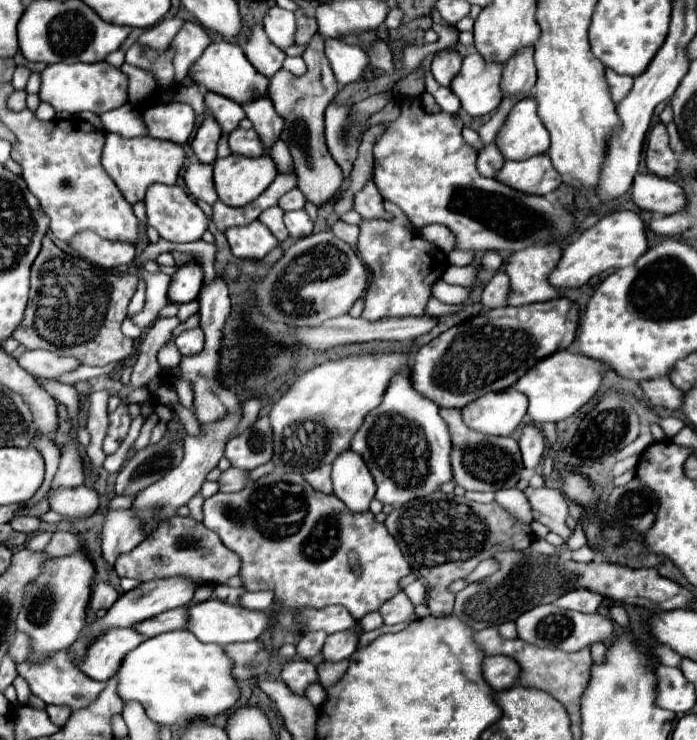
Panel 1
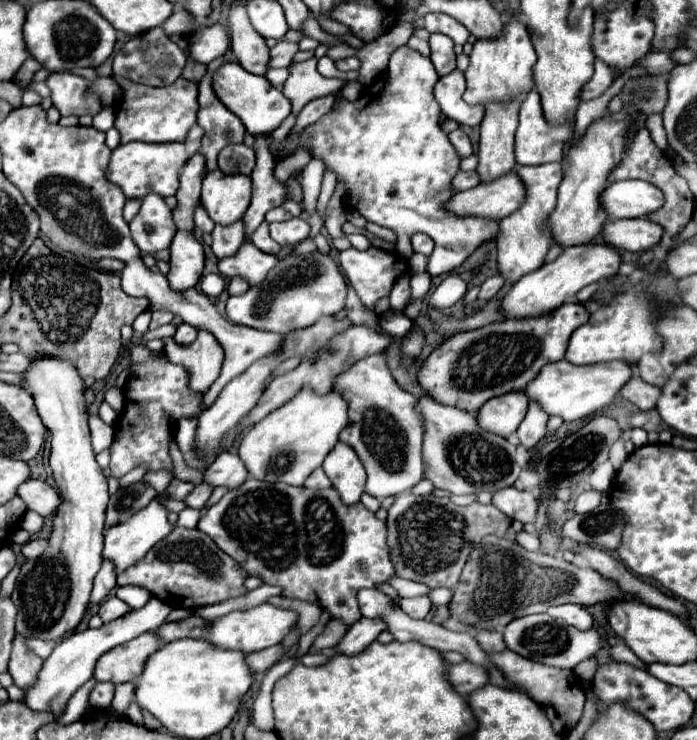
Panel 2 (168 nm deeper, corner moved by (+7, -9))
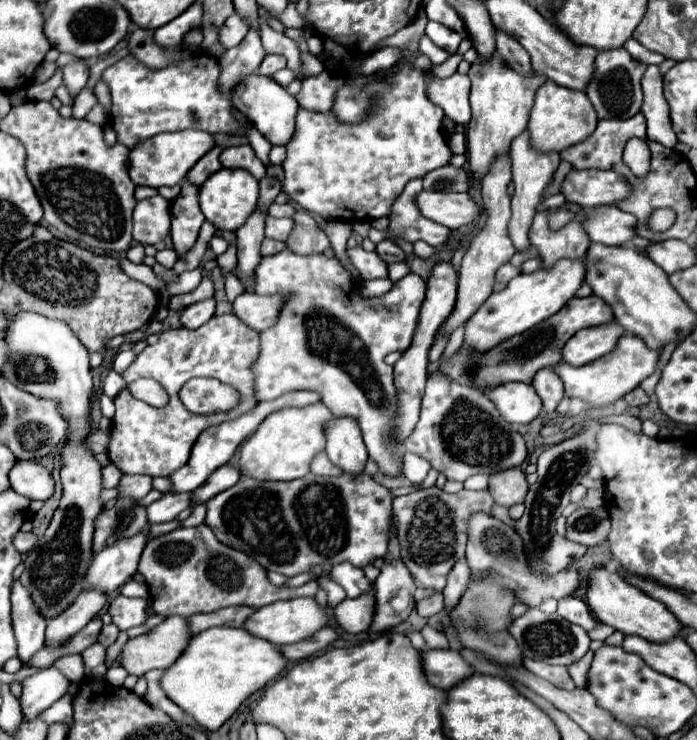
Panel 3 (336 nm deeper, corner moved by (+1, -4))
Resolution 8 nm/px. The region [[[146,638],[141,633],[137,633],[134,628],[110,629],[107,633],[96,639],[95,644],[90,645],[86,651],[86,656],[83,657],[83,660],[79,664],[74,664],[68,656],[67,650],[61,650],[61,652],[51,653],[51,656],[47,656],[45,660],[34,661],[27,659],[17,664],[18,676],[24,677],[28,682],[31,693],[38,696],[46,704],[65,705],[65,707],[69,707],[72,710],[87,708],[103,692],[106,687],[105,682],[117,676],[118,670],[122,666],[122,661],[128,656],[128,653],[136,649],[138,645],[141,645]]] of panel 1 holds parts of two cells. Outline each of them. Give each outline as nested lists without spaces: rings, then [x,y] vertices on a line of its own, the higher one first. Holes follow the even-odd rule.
[[[134,628],[110,629],[96,639],[95,644],[90,645],[86,656],[75,667],[95,681],[107,682],[117,676],[128,653],[141,645],[146,638]]]
[[[67,650],[51,653],[45,660],[25,660],[17,664],[18,676],[26,679],[29,690],[38,696],[44,703],[53,705],[65,705],[72,710],[87,708],[103,692],[105,682],[95,681],[82,673],[68,656]]]

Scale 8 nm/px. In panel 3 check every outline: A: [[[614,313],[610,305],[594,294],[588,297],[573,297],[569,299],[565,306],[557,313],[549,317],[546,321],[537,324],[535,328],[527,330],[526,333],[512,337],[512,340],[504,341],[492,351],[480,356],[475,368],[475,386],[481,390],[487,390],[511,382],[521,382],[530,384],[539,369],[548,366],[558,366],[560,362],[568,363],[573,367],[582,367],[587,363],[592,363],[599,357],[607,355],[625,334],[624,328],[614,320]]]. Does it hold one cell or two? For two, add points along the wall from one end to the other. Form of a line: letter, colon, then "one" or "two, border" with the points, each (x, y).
A: two, border (613, 320), (607, 324), (581, 328), (562, 347), (562, 361)

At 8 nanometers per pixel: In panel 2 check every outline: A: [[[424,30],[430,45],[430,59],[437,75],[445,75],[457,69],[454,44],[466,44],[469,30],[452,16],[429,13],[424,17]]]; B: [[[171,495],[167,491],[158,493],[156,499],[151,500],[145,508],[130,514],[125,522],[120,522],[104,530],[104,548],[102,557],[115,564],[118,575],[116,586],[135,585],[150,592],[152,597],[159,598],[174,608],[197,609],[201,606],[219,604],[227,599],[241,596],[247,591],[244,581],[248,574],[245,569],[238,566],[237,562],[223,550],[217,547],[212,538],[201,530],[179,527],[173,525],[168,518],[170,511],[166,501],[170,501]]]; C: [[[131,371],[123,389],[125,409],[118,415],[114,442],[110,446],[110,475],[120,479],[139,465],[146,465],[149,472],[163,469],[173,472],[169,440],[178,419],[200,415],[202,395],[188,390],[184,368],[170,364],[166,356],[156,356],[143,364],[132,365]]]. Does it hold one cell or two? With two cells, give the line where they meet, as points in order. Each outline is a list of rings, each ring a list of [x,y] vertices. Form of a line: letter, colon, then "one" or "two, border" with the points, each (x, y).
A: two, border (428, 34), (430, 32), (442, 33), (447, 35), (454, 43)
B: two, border (174, 525), (170, 532), (143, 557), (118, 573)
C: one

